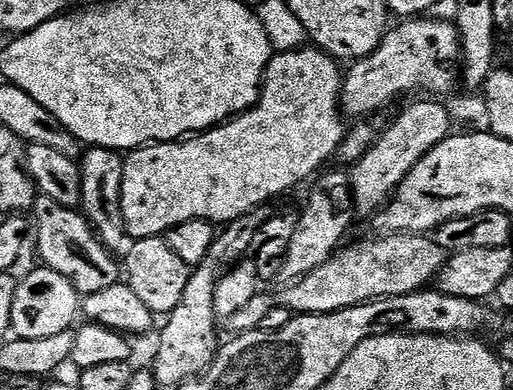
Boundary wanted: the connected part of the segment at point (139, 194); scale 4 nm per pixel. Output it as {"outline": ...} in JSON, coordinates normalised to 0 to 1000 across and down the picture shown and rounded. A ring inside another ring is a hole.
{"outline":[[[595,118],[575,123],[569,133],[538,133],[522,164],[522,182],[515,190],[507,256],[483,285],[470,287],[466,297],[446,305],[419,328],[376,346],[372,354],[361,354],[349,364],[306,364],[251,387],[242,413],[242,444],[238,446],[238,559],[246,559],[246,590],[251,608],[257,615],[275,615],[294,605],[318,608],[339,579],[355,579],[355,569],[370,569],[372,564],[411,564],[423,577],[437,579],[454,564],[472,559],[497,533],[520,526],[530,518],[522,513],[534,510],[536,503],[546,503],[552,492],[581,479],[591,462],[602,459],[600,464],[606,464],[634,428],[630,421],[639,408],[645,413],[653,403],[659,374],[671,362],[674,346],[674,308],[663,282],[665,223],[665,167],[639,136],[624,131],[622,123]]]}

